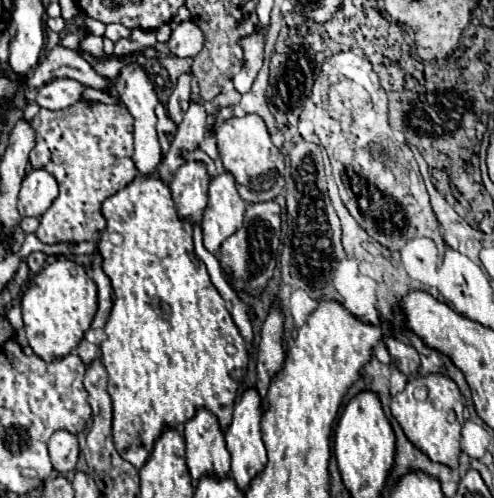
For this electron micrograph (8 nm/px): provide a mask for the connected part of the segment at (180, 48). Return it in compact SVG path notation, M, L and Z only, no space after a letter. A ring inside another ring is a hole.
M192 20L180 22L172 30L172 36L168 40L168 48L172 50L172 54L182 56L182 58L186 56L194 58L202 50L202 44L204 44L204 34L198 28L198 24Z

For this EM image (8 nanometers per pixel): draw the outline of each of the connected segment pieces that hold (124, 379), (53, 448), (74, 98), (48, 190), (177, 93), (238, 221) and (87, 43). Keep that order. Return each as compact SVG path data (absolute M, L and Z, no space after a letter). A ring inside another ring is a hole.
M154 174L136 176L126 188L116 192L114 196L110 196L102 204L102 216L106 218L106 228L102 230L102 236L98 242L98 252L102 256L102 270L110 278L112 288L114 288L114 306L112 306L110 318L104 326L106 340L100 344L100 350L102 350L102 362L108 370L108 394L110 394L112 404L114 404L114 446L124 460L128 460L136 468L142 468L144 462L148 460L150 452L152 452L156 438L162 434L162 430L168 426L182 426L186 420L190 420L196 414L196 410L200 406L218 416L222 430L228 428L228 424L232 420L232 410L234 410L234 400L238 396L240 380L244 380L244 374L246 374L248 352L246 352L246 344L244 344L244 340L242 340L242 336L240 336L240 332L238 332L238 328L236 328L236 324L234 324L234 320L226 308L226 302L222 300L222 296L218 294L214 284L210 282L210 276L206 272L204 262L194 254L192 222L186 218L180 218L180 214L176 212L176 206L172 202L170 188L164 180L156 178Z
M56 430L48 442L48 452L52 466L60 472L66 474L74 470L76 460L78 460L78 438L70 434L68 430Z
M56 78L46 82L38 94L36 94L36 104L46 110L64 110L80 100L84 86L76 80L70 78Z
M42 168L30 170L22 182L18 210L22 216L42 216L56 196L58 196L56 178Z
M190 74L180 76L176 88L170 94L170 100L168 100L168 116L172 118L174 124L180 124L182 122L182 116L188 110L188 102L190 102L190 80L192 80Z
M222 172L210 182L208 206L202 216L204 246L208 252L218 252L220 244L240 230L246 212L246 202L238 196L232 174Z
M89 35L86 40L82 40L80 48L82 48L84 52L88 52L90 56L98 58L98 60L108 60L108 58L110 58L110 56L106 56L106 52L104 52L103 37L101 36Z

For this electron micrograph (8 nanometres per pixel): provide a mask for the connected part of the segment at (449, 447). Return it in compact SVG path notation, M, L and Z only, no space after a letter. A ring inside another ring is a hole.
M430 374L428 378L424 378L424 376L416 378L414 384L410 382L410 388L406 384L406 388L392 398L390 410L392 410L392 416L398 420L398 424L402 426L406 438L420 452L424 452L432 462L444 464L448 468L458 468L458 456L460 456L458 440L460 440L460 428L465 421L464 405L461 400L462 394L450 378L444 378L444 374ZM416 386L428 388L428 398L424 402L410 396Z

